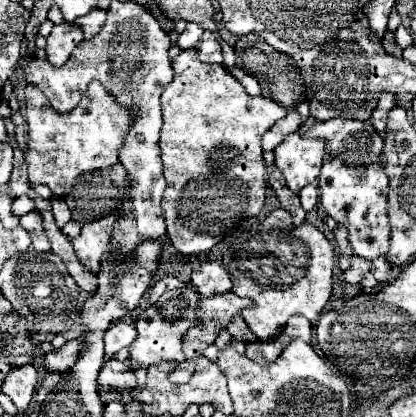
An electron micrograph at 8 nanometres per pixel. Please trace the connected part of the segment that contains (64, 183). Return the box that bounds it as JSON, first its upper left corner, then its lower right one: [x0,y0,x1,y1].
[24,80,134,198]

